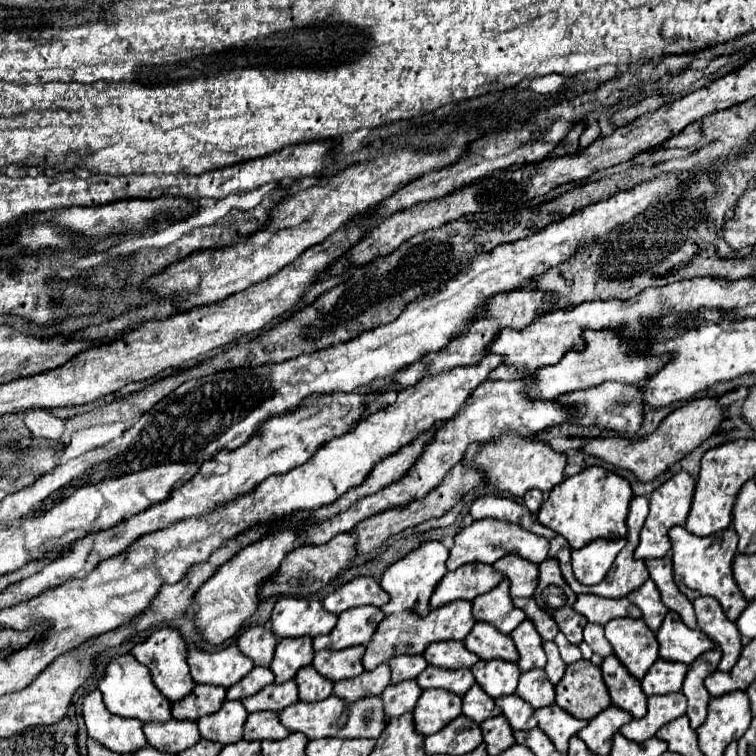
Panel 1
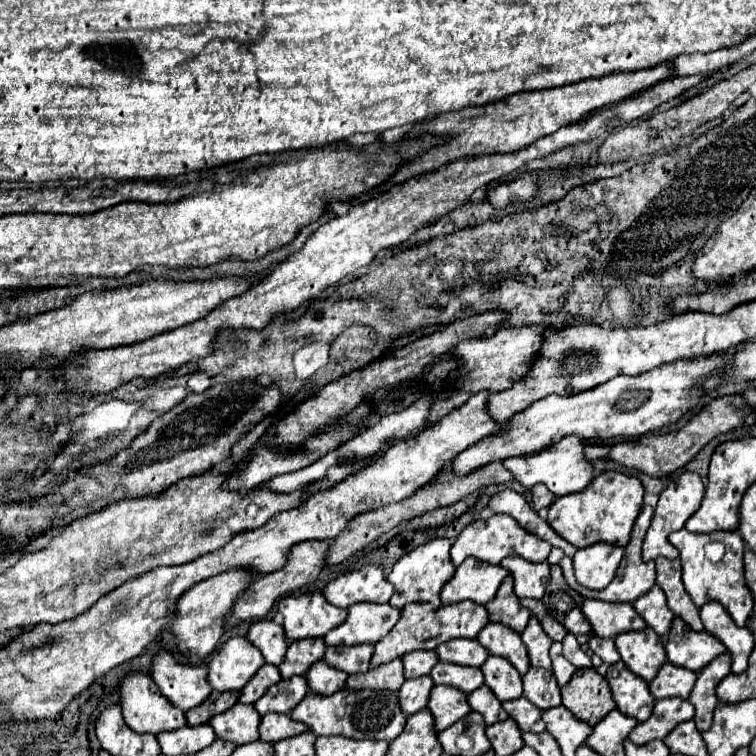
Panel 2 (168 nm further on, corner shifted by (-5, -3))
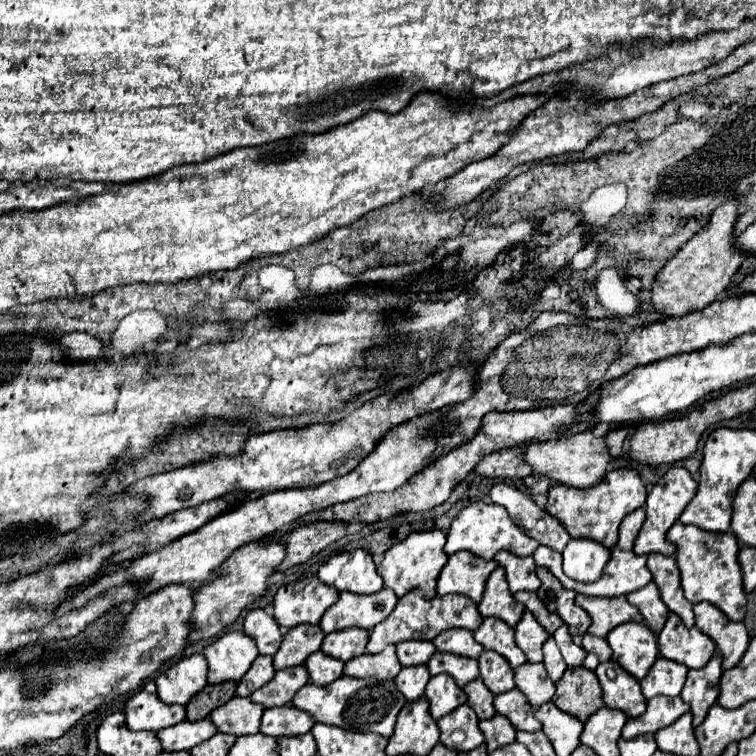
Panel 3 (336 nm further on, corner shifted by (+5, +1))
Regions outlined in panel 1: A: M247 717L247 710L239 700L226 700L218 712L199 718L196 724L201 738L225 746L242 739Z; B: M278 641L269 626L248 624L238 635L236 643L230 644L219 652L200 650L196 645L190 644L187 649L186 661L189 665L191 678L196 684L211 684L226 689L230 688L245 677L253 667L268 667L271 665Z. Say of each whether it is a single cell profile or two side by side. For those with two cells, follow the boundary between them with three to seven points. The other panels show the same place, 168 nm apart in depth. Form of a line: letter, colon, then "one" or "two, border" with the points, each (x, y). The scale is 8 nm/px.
A: one
B: two, border (236, 643), (237, 648), (254, 666)

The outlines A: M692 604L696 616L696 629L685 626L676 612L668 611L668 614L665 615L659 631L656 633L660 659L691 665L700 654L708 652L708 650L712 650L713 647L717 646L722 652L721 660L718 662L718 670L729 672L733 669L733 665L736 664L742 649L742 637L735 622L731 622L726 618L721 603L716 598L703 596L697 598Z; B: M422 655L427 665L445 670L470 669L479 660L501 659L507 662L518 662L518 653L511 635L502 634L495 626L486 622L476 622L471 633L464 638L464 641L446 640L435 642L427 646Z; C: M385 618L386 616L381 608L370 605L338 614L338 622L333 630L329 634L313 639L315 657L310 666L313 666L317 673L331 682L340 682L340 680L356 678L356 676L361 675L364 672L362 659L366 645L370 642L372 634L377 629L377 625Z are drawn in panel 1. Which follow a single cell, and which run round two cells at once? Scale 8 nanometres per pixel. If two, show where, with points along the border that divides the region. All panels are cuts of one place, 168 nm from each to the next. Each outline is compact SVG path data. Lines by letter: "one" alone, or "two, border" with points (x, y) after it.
A: two, border (697, 629), (700, 629), (717, 645)
B: two, border (464, 641), (463, 644), (480, 659)
C: two, border (365, 646), (357, 644), (340, 650), (323, 649), (315, 652)

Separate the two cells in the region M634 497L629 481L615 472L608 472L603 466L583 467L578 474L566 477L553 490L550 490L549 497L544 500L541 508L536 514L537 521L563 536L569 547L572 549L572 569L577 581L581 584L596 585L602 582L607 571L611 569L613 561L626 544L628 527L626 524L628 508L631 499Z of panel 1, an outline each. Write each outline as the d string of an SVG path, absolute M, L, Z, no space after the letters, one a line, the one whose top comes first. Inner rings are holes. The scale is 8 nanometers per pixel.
M590 465L583 467L581 472L570 478L566 477L553 490L550 490L549 497L544 500L535 517L542 526L553 530L556 535L563 536L572 550L580 550L599 538L626 538L628 508L633 497L634 494L627 479L618 476L615 472L608 472L603 466Z
M599 538L580 550L572 550L571 564L577 581L586 585L601 583L625 544L626 538Z

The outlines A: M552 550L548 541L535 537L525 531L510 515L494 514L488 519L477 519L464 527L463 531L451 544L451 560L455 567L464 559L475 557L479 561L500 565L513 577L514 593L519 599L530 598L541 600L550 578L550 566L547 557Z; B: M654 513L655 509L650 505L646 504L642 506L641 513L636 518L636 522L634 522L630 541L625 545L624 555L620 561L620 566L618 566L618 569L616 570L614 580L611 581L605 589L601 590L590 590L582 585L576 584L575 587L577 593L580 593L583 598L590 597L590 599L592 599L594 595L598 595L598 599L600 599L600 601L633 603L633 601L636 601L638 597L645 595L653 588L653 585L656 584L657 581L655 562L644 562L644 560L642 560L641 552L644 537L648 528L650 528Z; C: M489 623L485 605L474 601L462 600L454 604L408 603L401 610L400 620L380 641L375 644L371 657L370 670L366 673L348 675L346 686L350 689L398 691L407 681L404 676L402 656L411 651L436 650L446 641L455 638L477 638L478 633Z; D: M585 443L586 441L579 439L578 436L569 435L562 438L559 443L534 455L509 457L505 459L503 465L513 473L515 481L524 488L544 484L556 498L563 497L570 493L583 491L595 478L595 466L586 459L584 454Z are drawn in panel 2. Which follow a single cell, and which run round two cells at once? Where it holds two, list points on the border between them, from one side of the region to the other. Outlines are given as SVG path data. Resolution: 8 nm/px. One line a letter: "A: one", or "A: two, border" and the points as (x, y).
A: two, border (546, 561), (534, 562), (517, 554), (509, 554), (499, 564)
B: one
C: two, border (400, 657), (395, 656), (388, 662), (371, 666)
D: one

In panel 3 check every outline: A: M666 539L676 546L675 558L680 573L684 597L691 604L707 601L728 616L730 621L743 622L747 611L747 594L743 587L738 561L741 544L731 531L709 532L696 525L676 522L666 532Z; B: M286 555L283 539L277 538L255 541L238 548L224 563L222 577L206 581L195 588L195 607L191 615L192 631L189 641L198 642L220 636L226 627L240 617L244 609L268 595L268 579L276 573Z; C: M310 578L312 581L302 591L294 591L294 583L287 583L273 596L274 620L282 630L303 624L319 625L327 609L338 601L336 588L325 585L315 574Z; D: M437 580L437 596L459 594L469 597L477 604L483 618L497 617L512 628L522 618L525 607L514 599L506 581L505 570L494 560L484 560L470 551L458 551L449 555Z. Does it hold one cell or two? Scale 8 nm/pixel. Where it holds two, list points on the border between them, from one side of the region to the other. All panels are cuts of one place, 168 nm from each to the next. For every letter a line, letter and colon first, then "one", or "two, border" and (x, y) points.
A: one
B: one
C: one
D: two, border (499, 566), (485, 580), (484, 590), (478, 604)

